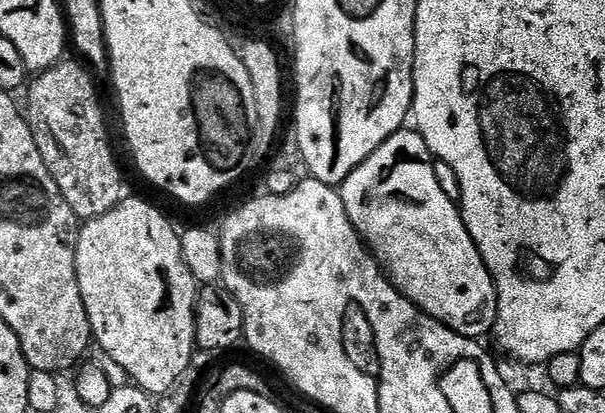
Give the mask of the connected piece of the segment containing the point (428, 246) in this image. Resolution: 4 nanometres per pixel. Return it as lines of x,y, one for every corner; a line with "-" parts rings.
402,128
348,174
339,193
351,224
393,287
427,316
439,320
456,334
477,340
482,337
480,334
491,330
490,323
496,319
497,289
483,256
467,232
458,203
439,188
433,163
423,136
416,129

